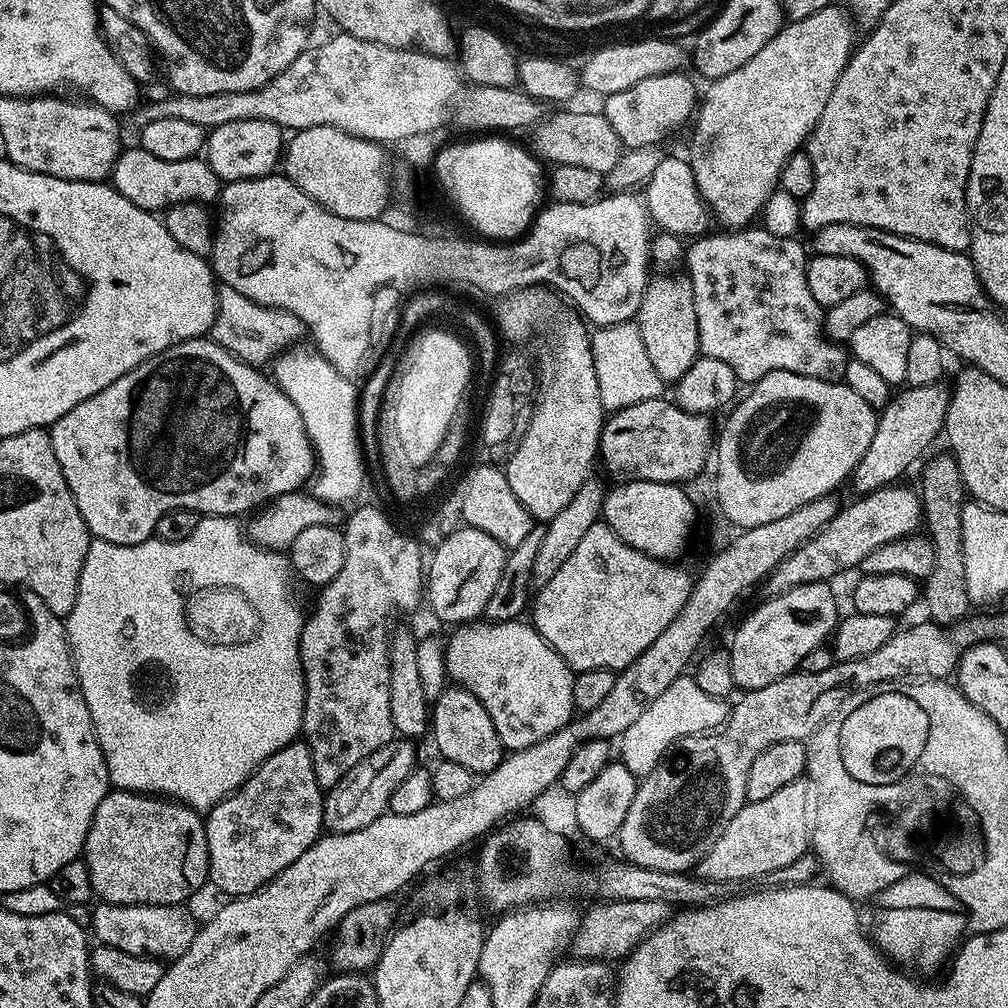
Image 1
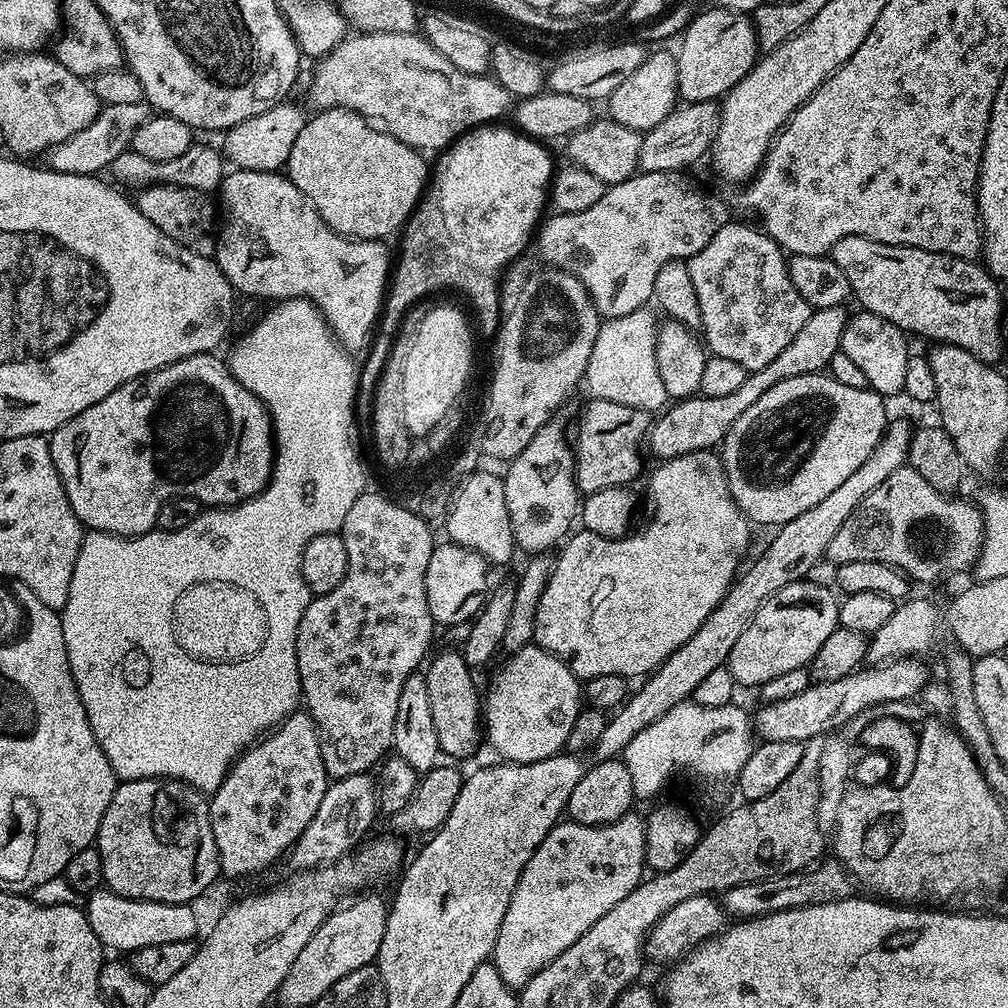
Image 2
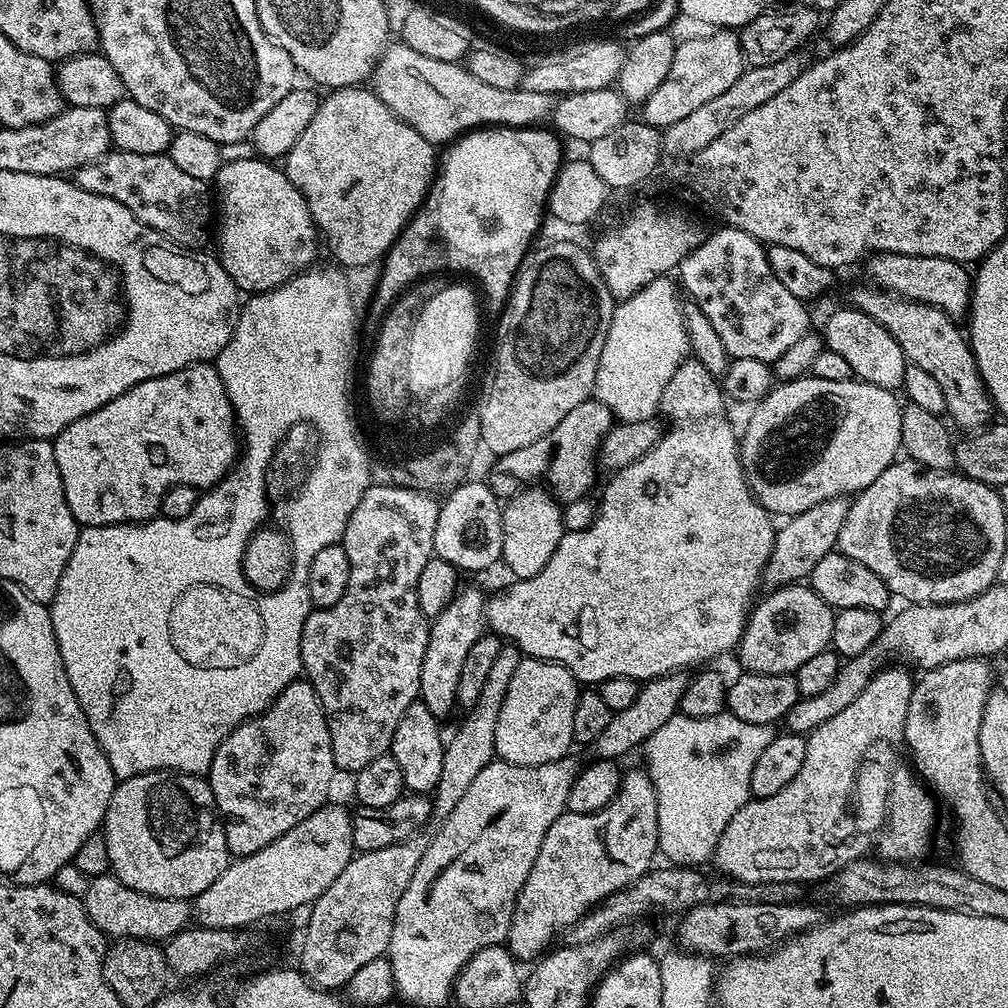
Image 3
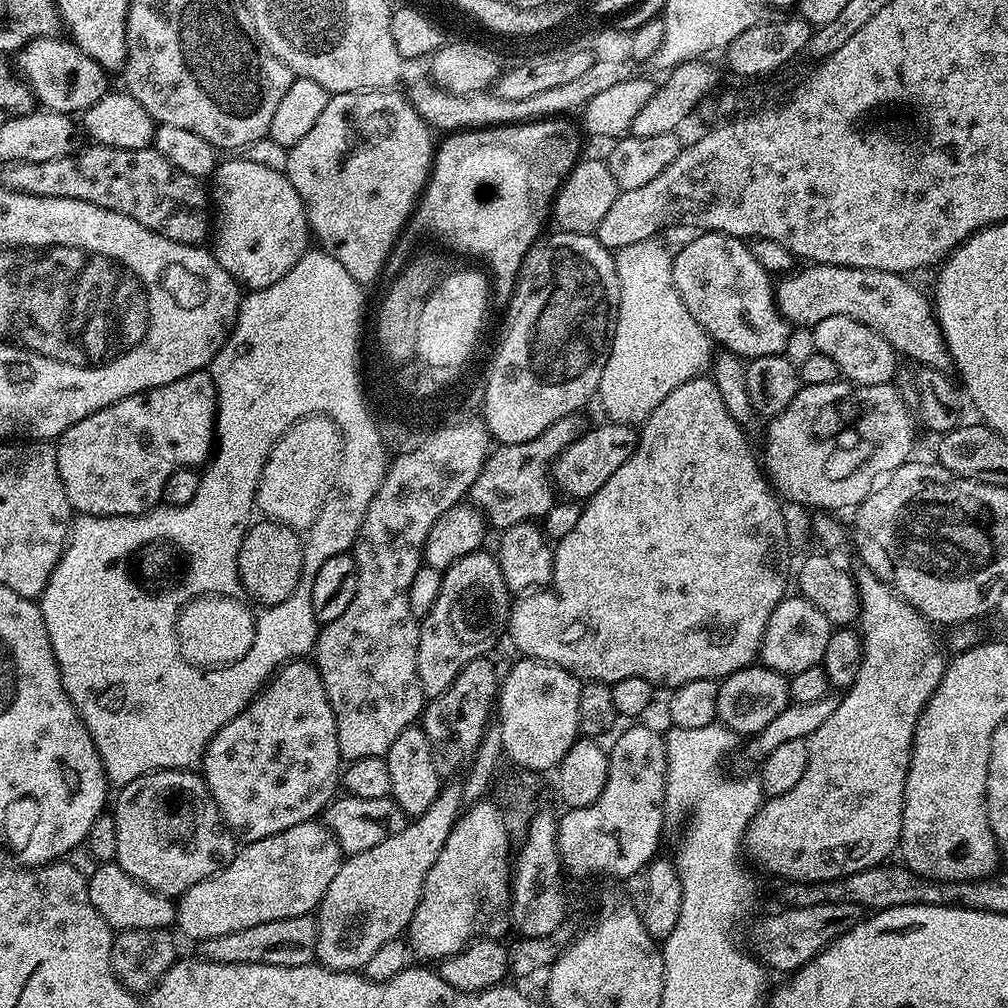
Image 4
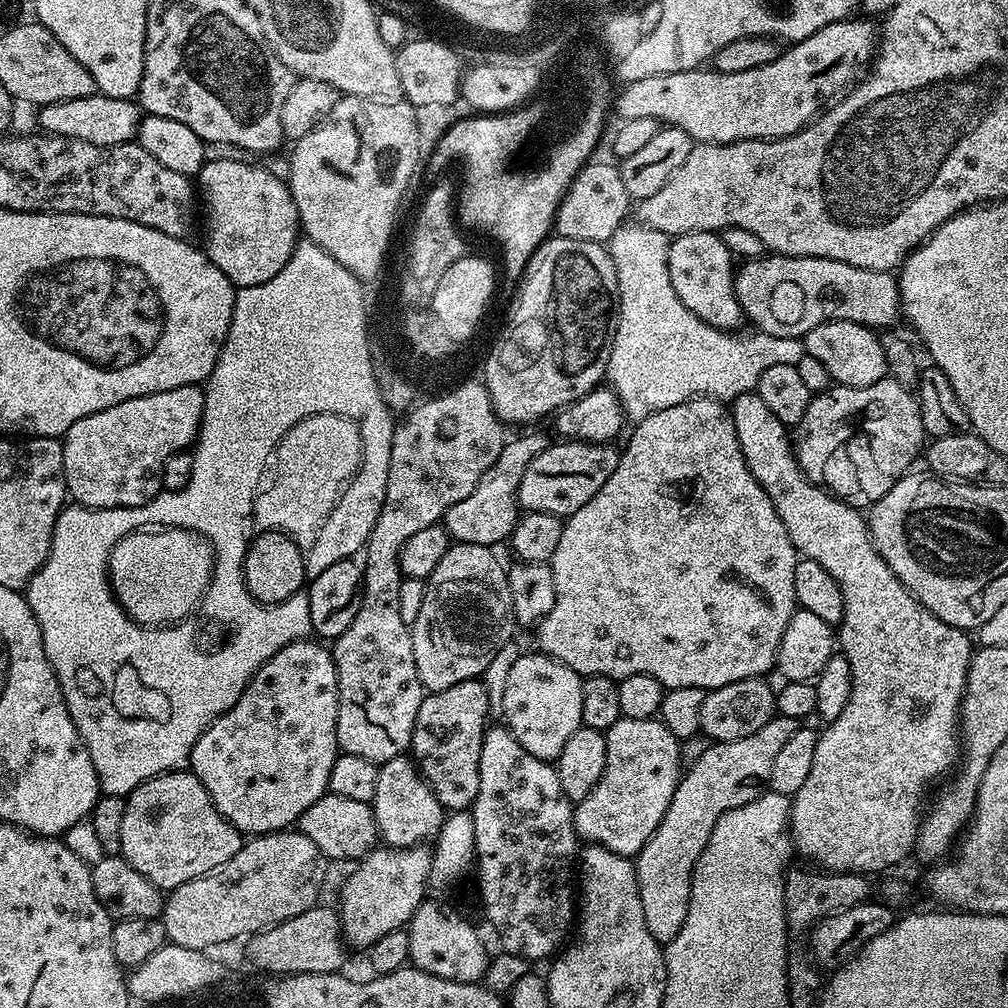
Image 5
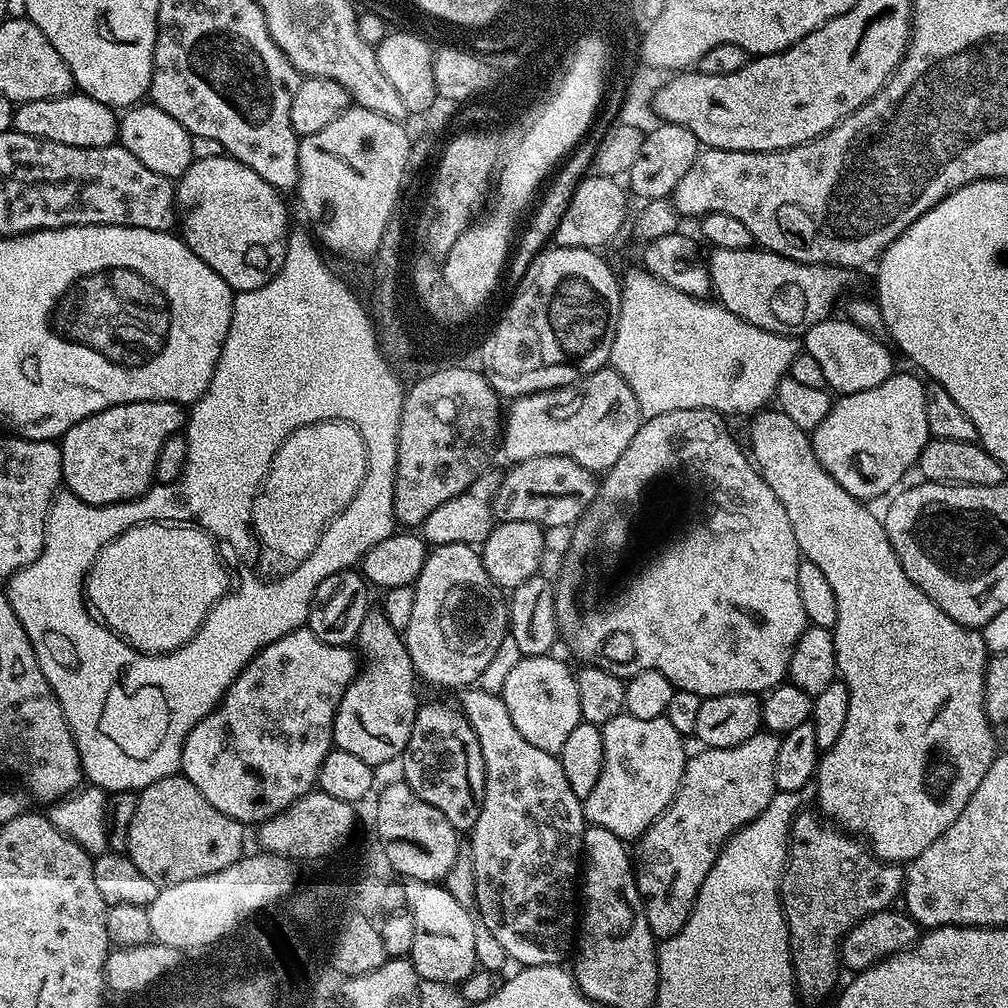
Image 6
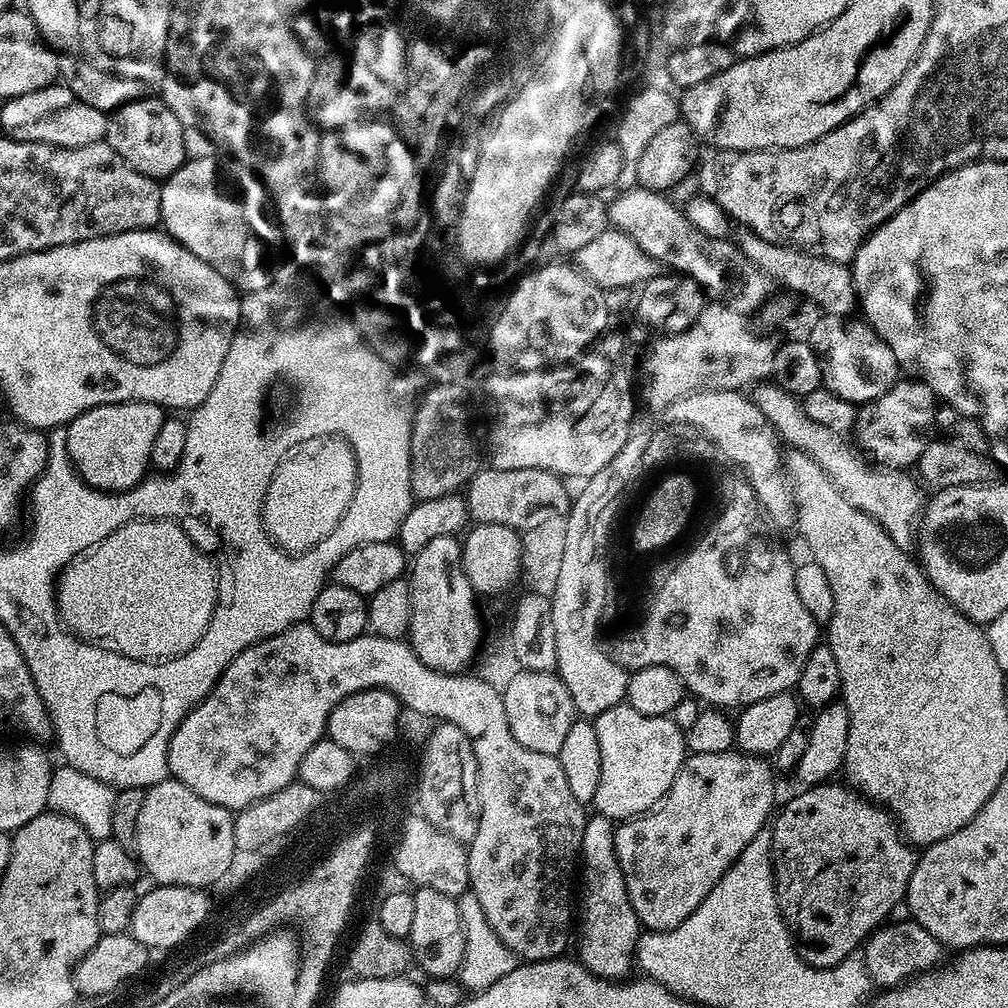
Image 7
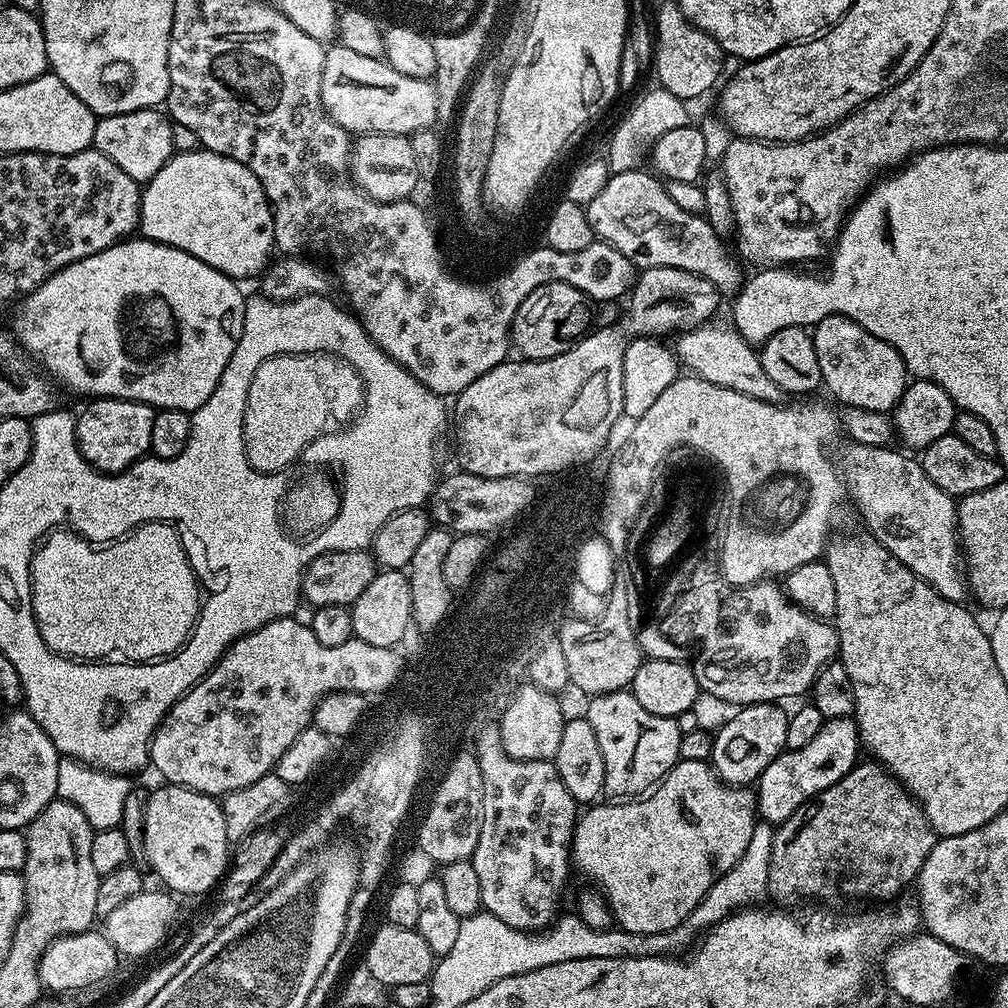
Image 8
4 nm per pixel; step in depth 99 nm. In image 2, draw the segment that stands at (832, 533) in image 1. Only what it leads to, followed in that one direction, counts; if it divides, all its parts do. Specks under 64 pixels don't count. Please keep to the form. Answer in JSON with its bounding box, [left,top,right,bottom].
[826,466,984,584]

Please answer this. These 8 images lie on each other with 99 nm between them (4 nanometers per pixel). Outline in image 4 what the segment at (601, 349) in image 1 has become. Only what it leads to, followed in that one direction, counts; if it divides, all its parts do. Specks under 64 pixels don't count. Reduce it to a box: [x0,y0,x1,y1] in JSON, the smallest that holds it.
[598,239,714,425]

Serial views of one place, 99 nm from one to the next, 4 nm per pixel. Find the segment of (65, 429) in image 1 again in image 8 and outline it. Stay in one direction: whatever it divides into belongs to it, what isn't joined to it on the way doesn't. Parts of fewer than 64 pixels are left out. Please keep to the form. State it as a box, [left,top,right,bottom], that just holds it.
[76,398,157,472]

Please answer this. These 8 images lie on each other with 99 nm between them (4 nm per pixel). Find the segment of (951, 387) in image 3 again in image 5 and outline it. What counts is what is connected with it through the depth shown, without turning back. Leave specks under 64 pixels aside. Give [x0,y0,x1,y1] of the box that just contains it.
[736,254,902,338]

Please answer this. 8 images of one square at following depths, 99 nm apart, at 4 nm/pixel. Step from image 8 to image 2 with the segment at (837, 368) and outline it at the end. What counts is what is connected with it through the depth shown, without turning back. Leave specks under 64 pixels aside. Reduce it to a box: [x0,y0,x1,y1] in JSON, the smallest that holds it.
[840,310,910,398]

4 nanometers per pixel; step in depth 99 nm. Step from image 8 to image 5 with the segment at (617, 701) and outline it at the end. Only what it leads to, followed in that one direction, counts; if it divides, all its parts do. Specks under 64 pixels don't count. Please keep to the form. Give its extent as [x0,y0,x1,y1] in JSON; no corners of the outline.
[572,718,682,858]

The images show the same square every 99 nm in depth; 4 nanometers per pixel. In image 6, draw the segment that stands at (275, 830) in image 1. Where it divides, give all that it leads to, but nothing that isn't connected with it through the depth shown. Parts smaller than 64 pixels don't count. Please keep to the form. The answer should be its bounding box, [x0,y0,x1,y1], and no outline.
[180,626,358,826]

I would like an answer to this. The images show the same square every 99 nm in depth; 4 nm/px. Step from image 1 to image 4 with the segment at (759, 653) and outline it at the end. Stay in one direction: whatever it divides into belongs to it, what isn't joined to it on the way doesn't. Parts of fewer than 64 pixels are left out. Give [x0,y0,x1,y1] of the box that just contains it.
[759,594,834,678]

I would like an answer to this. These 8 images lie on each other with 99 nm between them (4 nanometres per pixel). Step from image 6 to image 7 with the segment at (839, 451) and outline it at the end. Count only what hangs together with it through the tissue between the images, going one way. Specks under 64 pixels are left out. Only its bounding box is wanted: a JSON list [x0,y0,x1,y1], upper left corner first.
[855,379,938,470]

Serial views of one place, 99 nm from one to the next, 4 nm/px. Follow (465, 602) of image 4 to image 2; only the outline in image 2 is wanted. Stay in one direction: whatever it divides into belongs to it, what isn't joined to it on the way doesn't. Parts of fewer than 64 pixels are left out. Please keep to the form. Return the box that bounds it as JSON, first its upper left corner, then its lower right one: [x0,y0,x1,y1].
[423,651,482,757]

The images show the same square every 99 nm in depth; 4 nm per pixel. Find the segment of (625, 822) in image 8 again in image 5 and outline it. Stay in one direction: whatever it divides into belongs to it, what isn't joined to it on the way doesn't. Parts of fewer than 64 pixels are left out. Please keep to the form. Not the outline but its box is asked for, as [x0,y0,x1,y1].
[634,714,798,946]

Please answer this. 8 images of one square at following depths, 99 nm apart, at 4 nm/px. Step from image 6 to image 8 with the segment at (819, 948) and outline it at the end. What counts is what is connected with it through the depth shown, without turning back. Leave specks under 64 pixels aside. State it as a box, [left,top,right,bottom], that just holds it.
[768,762,938,906]

